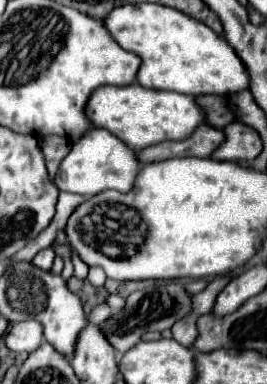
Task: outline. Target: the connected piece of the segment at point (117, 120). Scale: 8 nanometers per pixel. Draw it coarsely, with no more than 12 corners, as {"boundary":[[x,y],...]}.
{"boundary":[[139,84],[89,98],[95,128],[137,152],[185,140],[205,110],[195,96]]}

